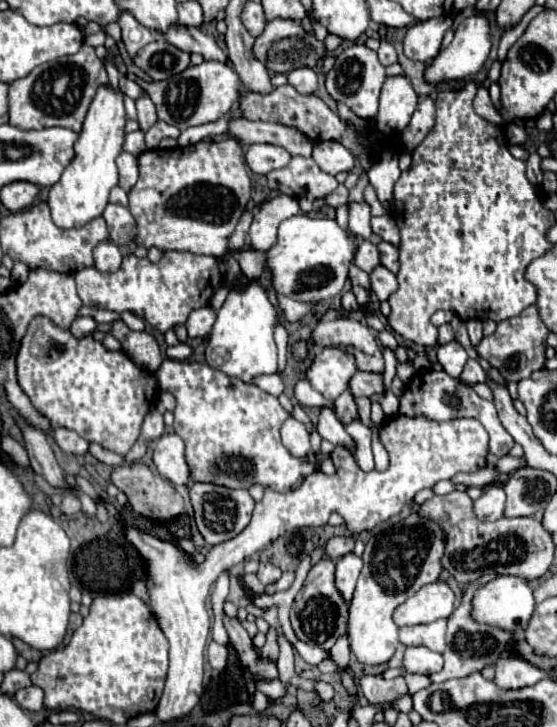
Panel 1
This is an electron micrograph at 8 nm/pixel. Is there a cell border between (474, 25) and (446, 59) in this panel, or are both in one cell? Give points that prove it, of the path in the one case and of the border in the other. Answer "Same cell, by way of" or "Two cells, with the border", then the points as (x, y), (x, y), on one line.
Same cell, by way of (466, 45)

